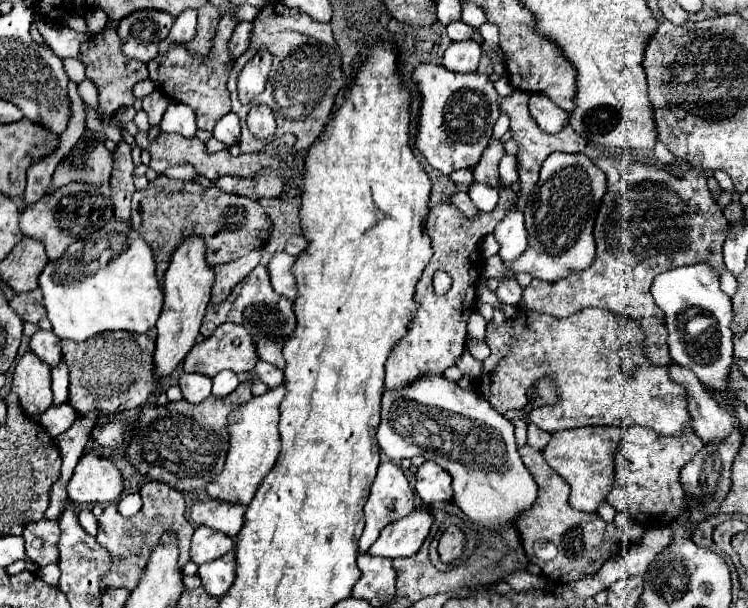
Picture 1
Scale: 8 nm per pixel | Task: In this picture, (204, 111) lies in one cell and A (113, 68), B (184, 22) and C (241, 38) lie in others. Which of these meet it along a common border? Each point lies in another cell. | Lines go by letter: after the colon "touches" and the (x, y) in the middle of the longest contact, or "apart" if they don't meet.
A: touches (147, 70)
B: touches (172, 43)
C: touches (230, 40)

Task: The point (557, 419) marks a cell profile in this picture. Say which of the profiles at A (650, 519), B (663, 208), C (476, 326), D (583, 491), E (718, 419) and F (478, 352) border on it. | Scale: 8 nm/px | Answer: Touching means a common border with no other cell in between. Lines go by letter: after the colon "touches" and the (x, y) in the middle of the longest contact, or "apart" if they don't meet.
A: touches (656, 431)
B: touches (609, 312)
C: touches (486, 332)
D: touches (590, 425)
E: touches (685, 392)
F: touches (489, 349)

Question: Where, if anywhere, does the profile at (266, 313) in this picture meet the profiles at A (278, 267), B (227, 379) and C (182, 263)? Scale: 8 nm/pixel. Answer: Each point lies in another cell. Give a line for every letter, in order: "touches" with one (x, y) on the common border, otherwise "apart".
A: touches (274, 288)
B: apart
C: touches (203, 317)

